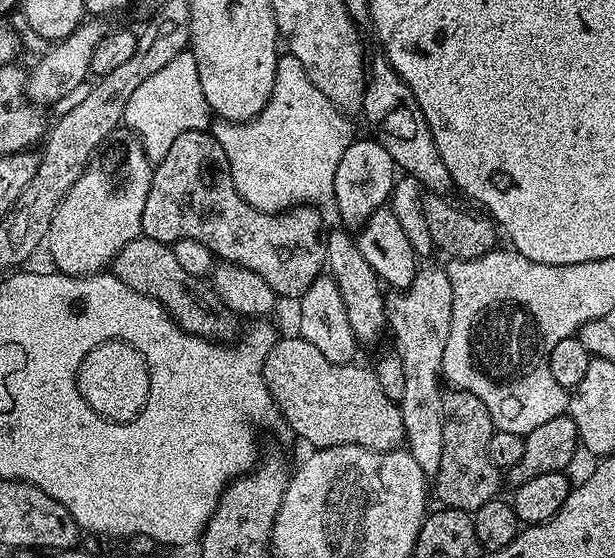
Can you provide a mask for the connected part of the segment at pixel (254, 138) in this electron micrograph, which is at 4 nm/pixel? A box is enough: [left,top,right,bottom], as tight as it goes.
[209,52,357,214]

